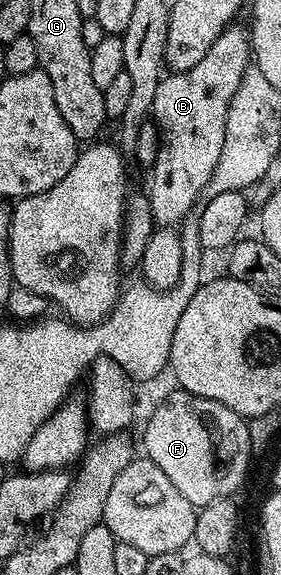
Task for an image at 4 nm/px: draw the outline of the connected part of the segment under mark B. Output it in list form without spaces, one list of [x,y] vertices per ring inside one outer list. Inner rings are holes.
[[[232,24],[221,36],[217,36],[213,48],[205,52],[201,64],[196,64],[185,72],[168,73],[159,82],[151,114],[155,125],[159,127],[161,145],[157,160],[149,168],[149,209],[154,225],[159,228],[153,230],[141,261],[142,281],[152,291],[171,290],[180,285],[183,253],[179,230],[175,228],[182,227],[183,223],[188,221],[190,214],[187,213],[196,209],[213,176],[213,168],[217,168],[217,160],[221,160],[229,104],[252,58],[253,47],[248,31],[244,27],[242,30],[239,24]],[[161,226],[175,227],[173,230],[161,230]]]

